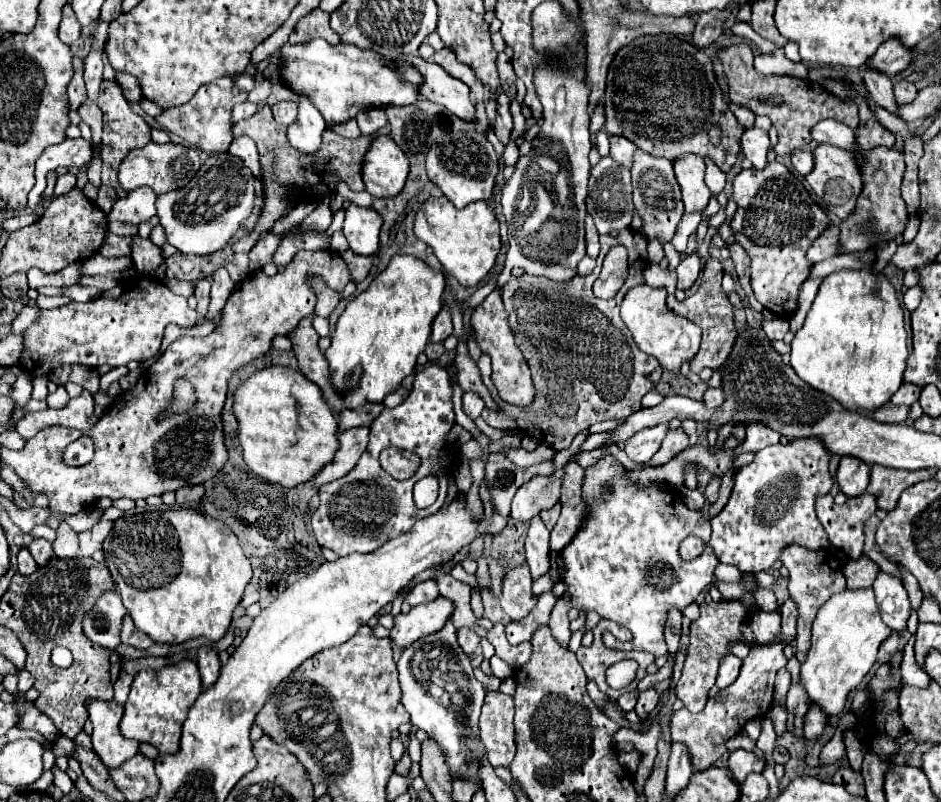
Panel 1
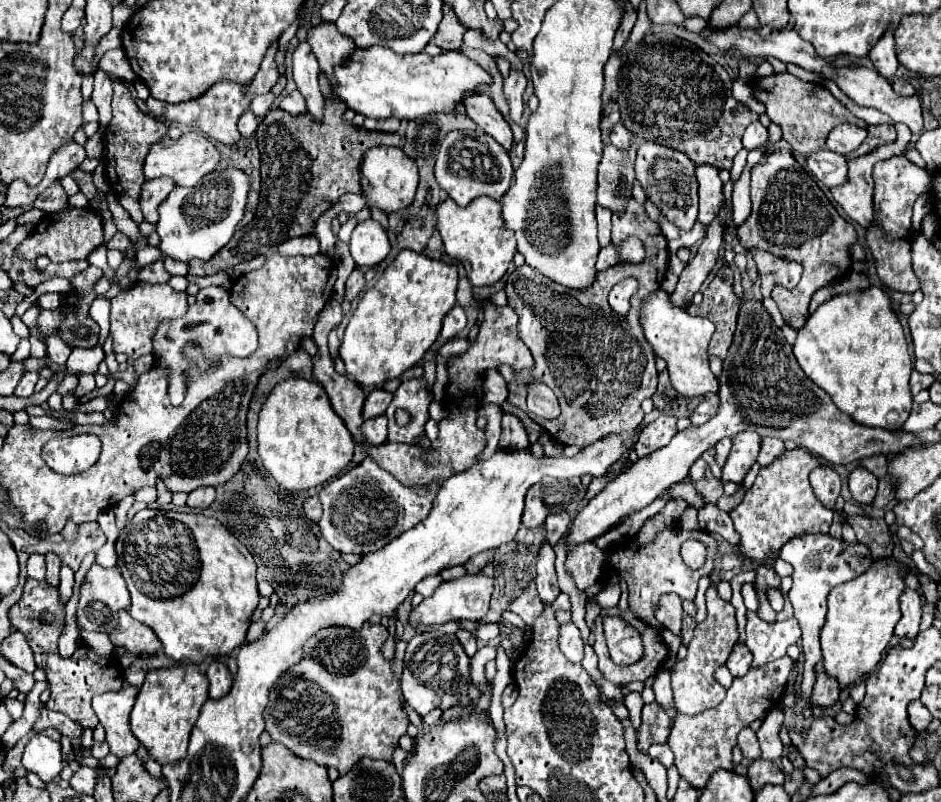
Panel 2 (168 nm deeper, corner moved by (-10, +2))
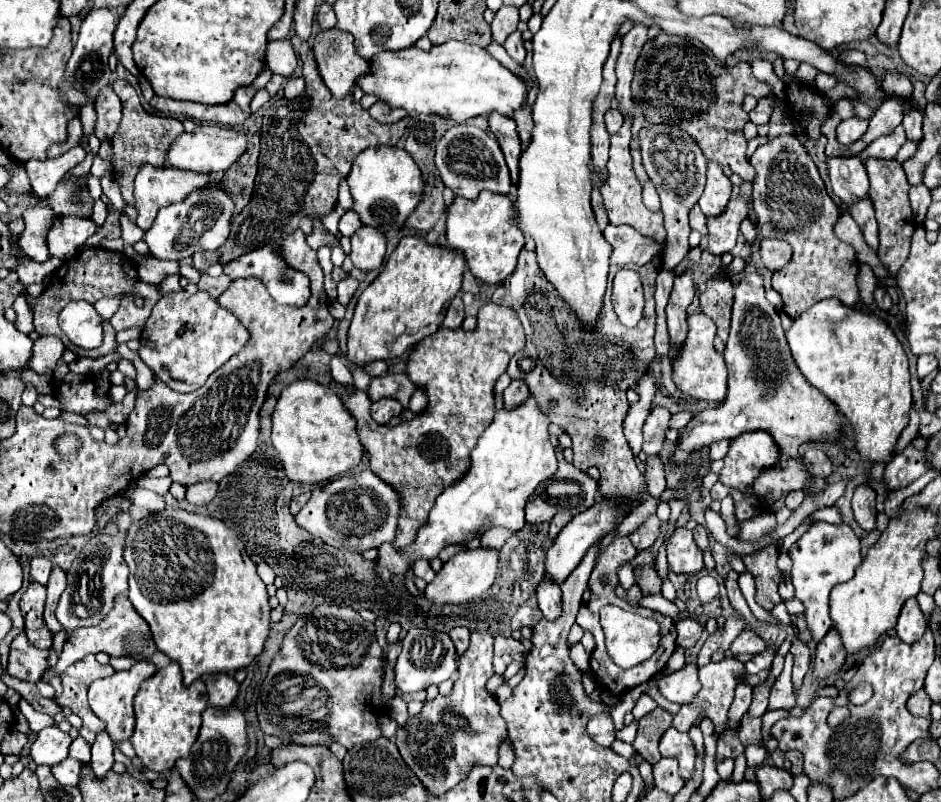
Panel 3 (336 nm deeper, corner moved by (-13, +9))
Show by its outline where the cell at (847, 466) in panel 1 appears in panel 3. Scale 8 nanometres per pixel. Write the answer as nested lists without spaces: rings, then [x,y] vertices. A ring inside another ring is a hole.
[[[860,484],[856,488],[854,498],[852,498],[852,510],[862,530],[866,532],[876,530],[876,492],[870,486]]]

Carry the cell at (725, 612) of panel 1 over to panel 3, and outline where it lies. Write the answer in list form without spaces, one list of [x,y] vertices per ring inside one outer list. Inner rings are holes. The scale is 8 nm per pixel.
[[[686,664],[682,670],[674,674],[664,674],[658,680],[658,692],[676,704],[688,704],[694,700],[694,696],[700,690],[698,682],[698,668],[692,664]]]

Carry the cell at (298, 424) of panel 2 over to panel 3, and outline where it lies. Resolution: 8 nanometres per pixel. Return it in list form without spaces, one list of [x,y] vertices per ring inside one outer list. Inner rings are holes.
[[[298,380],[282,390],[272,424],[272,444],[282,458],[286,478],[292,482],[324,484],[342,478],[364,456],[354,416],[334,390],[314,380]]]

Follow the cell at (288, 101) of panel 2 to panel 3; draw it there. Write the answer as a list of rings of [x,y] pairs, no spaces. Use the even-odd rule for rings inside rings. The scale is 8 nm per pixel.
[[[300,76],[300,78],[290,78],[288,82],[286,82],[286,86],[284,86],[284,96],[288,98],[288,100],[292,100],[292,98],[296,98],[298,94],[302,94],[304,92],[304,78]]]

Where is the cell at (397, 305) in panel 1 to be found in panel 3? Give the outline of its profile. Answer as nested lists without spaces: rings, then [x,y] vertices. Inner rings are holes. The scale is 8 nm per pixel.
[[[404,236],[386,260],[378,278],[360,294],[348,330],[348,362],[364,366],[372,360],[388,360],[412,348],[420,338],[438,330],[448,302],[460,292],[466,260],[448,246],[428,244],[422,236]]]

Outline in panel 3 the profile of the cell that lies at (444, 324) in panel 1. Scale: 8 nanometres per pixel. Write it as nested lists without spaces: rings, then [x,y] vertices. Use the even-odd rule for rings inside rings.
[[[460,296],[452,298],[452,302],[448,304],[448,310],[446,310],[446,318],[444,318],[444,326],[446,328],[460,328],[462,326],[462,320],[464,320],[464,302]]]

